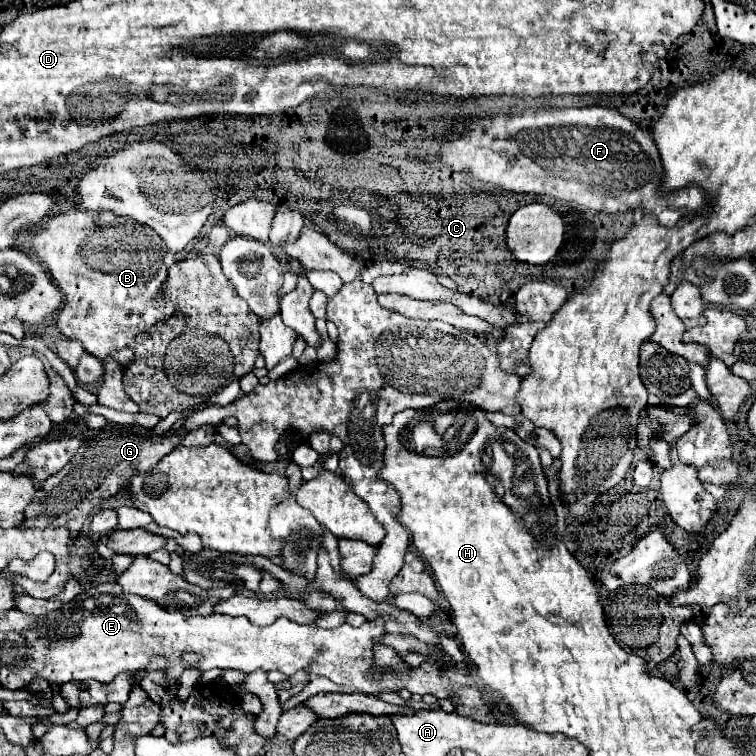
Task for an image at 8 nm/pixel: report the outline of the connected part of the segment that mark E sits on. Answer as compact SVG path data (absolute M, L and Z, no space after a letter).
M117 582L89 586L75 600L37 620L39 628L35 628L35 638L27 642L31 654L25 662L39 678L57 686L83 680L109 682L121 672L143 670L153 656L177 662L185 652L193 652L203 658L199 670L233 668L249 674L261 668L291 676L297 670L309 668L317 676L325 676L339 686L349 686L363 694L399 692L405 688L407 666L403 660L389 646L373 642L373 638L385 634L383 620L371 620L359 628L341 624L323 630L313 624L301 626L287 618L279 618L265 628L251 624L247 616L211 614L183 618L183 614L169 614L151 600L139 596L125 598Z

